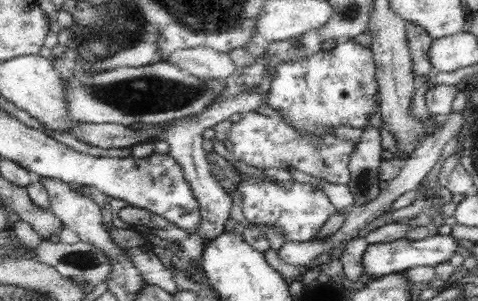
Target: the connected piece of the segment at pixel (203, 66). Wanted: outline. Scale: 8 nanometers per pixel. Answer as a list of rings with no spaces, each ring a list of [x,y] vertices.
[[[205,46],[175,50],[166,62],[199,79],[227,79],[237,68],[228,53],[219,53]]]

